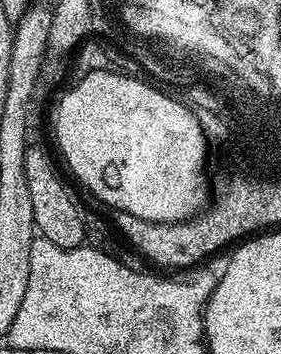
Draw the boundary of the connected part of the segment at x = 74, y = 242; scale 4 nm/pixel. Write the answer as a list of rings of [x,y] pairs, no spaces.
[[[30,144],[25,150],[25,174],[31,195],[31,211],[36,232],[51,239],[60,249],[76,249],[86,244],[85,214],[77,193],[61,178],[53,157],[41,145]]]

